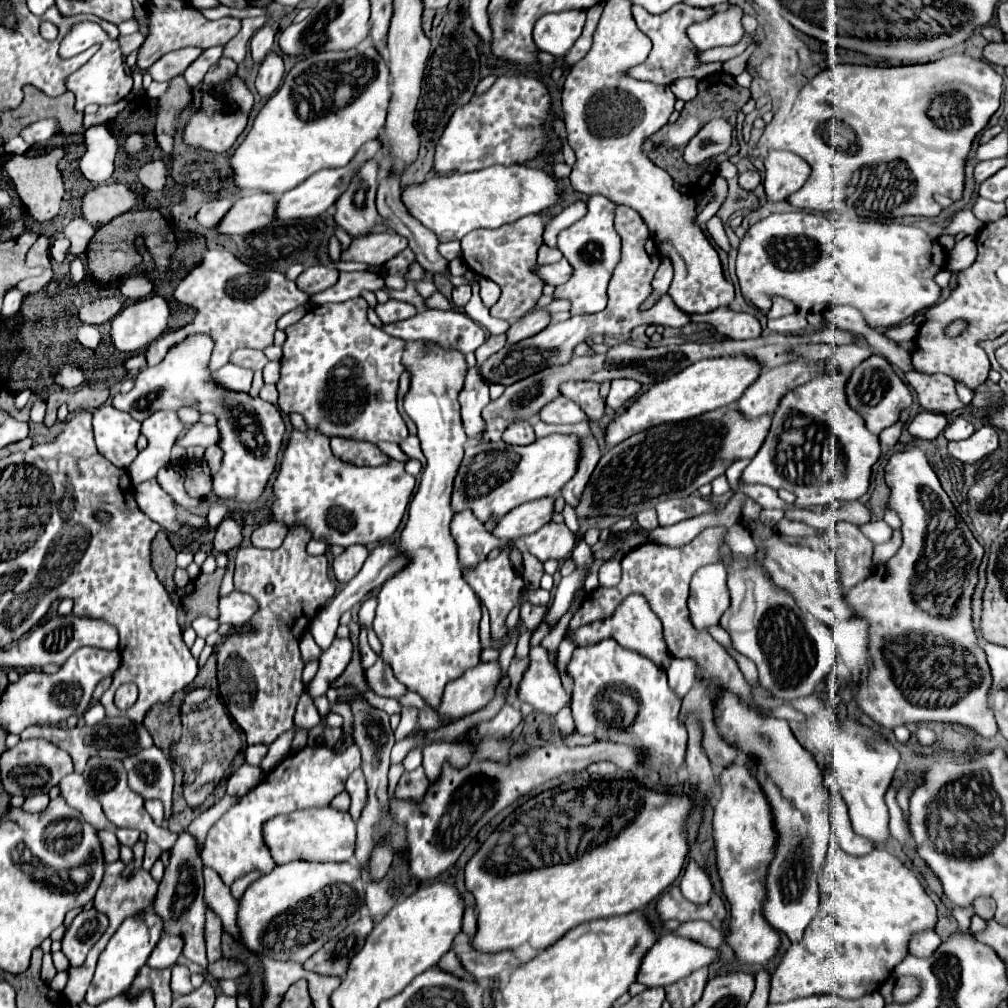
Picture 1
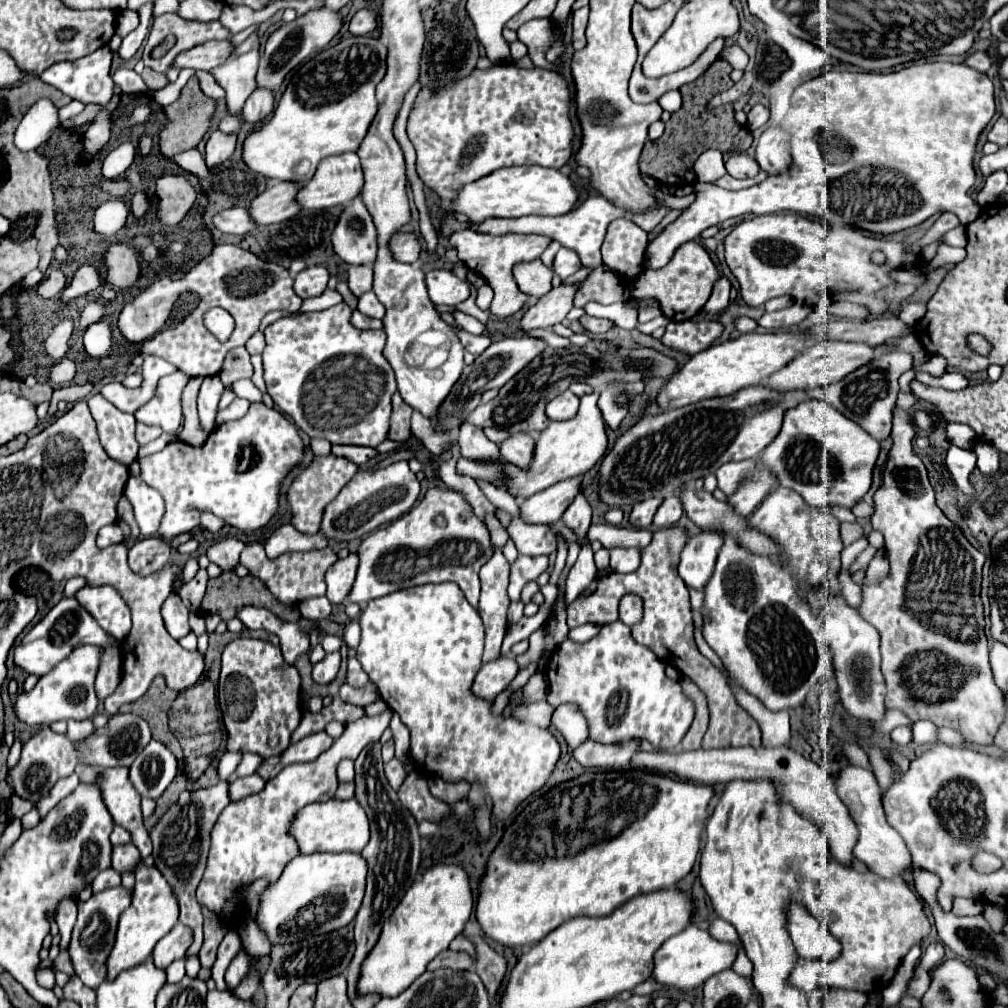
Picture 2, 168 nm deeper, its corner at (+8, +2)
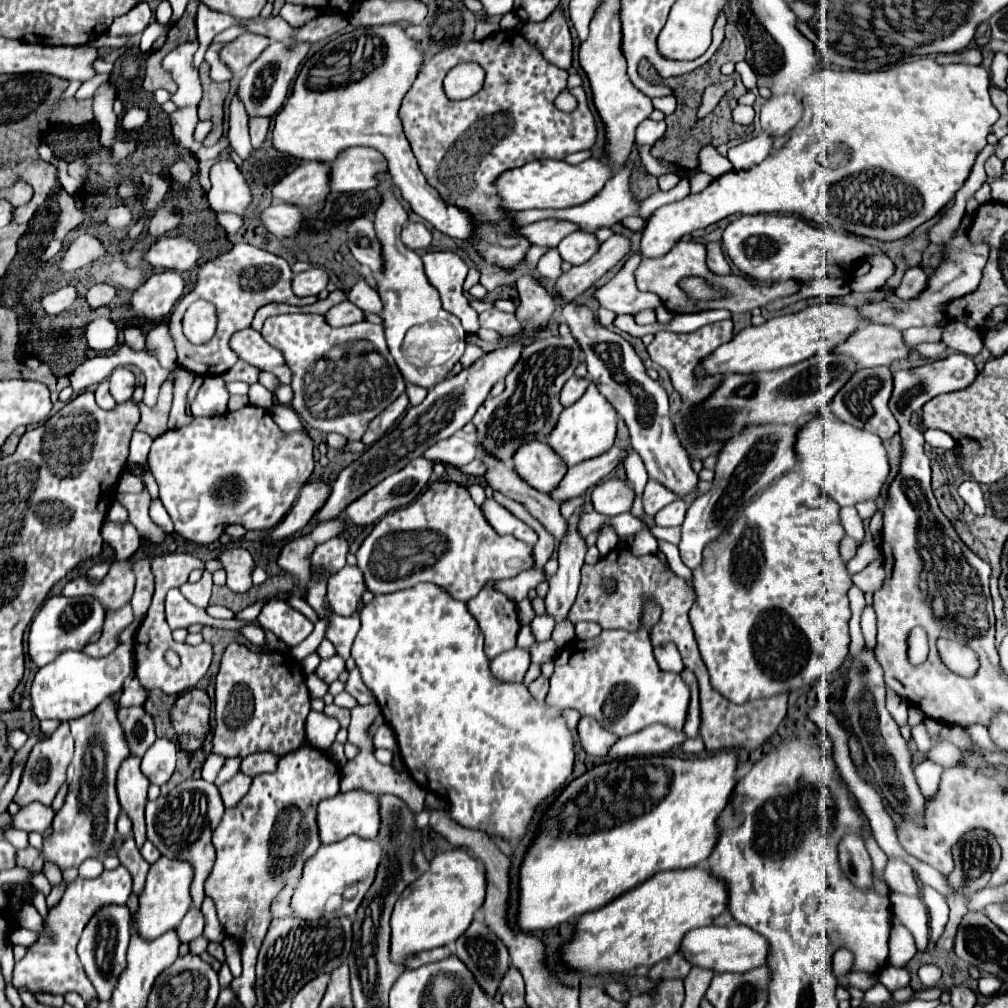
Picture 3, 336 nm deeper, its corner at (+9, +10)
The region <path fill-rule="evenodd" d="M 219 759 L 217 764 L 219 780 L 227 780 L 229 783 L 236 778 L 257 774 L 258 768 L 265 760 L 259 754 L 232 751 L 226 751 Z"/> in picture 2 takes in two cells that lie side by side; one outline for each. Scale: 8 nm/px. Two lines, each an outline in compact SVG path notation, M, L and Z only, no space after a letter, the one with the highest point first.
M226 751L219 759L219 764L217 764L217 775L219 775L219 780L227 780L230 778L231 774L234 774L238 765L242 760L243 753Z
M243 753L240 765L238 765L234 774L231 774L227 781L232 783L232 781L236 780L236 778L257 774L257 770L260 766L262 766L264 760L263 756L260 756L259 754Z

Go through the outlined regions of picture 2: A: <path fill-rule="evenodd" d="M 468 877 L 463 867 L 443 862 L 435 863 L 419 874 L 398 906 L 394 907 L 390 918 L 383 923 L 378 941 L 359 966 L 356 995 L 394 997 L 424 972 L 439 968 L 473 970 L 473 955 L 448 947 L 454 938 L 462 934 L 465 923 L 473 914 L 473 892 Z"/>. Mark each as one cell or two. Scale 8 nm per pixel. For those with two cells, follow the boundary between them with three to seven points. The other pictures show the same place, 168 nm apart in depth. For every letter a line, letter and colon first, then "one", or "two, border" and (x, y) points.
A: two, border (448, 949), (443, 949), (429, 963), (426, 967), (427, 970)

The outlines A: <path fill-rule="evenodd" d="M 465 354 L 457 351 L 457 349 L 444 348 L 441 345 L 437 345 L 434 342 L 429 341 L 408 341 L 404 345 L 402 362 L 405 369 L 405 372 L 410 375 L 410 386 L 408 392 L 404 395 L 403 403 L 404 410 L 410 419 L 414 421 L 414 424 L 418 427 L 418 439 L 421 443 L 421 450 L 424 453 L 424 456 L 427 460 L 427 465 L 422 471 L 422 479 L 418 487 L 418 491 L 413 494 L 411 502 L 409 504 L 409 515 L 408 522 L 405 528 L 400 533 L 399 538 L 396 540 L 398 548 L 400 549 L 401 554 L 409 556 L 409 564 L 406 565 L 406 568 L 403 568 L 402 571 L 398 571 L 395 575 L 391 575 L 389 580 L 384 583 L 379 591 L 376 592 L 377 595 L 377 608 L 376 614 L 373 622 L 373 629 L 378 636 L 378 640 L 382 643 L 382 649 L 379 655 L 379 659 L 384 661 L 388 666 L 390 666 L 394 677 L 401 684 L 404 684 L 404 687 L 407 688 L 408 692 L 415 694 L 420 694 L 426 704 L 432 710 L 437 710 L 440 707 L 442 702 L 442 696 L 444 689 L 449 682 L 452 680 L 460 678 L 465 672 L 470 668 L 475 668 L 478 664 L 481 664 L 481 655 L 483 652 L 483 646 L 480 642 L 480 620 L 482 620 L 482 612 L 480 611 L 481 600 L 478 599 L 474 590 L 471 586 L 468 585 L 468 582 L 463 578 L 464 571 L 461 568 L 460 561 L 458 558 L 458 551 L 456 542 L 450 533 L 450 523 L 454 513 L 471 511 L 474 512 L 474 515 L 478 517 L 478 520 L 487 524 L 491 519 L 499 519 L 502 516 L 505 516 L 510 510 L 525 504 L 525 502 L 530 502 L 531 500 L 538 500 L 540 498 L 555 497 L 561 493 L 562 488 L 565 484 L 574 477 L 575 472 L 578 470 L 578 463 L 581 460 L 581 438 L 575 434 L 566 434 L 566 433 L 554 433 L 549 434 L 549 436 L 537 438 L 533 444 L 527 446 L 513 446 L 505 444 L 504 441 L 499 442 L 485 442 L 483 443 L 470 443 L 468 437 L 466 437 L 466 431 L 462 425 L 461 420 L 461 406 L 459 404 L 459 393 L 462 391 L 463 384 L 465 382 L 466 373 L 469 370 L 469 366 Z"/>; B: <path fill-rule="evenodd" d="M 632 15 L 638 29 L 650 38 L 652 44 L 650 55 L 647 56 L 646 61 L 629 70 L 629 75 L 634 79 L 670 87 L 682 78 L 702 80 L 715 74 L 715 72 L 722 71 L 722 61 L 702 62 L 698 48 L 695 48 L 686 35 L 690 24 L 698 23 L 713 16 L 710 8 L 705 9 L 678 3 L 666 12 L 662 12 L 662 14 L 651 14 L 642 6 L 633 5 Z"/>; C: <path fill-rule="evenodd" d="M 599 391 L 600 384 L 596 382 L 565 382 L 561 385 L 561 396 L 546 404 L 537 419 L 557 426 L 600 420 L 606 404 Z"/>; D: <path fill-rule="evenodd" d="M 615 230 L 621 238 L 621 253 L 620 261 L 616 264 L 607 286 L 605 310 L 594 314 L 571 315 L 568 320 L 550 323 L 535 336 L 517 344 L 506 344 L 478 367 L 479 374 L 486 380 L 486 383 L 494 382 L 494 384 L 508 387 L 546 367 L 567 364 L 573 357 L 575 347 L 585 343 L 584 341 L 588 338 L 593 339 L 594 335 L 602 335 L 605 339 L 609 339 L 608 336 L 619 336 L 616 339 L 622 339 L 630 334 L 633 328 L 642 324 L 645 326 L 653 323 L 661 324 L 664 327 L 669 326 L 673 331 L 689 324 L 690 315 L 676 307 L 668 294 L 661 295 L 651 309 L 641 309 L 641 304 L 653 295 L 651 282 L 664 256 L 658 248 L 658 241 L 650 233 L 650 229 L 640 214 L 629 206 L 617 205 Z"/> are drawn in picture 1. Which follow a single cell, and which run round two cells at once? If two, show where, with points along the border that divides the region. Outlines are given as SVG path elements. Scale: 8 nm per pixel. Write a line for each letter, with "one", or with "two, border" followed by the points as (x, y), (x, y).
A: two, border (470, 443), (464, 448), (450, 492), (450, 507), (455, 512)
B: one
C: two, border (561, 395), (566, 395), (575, 401), (589, 419)
D: one

